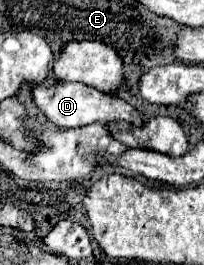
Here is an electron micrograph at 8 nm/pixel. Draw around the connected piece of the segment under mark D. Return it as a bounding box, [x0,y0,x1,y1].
[31,82,143,128]

